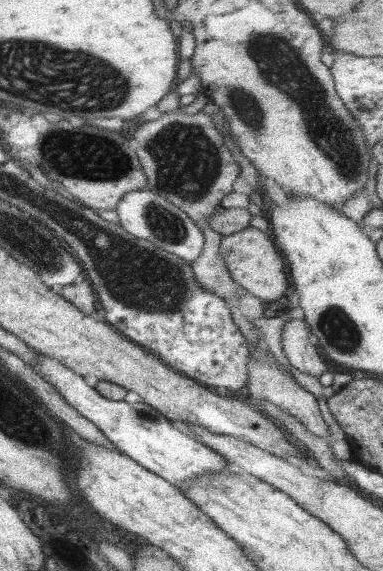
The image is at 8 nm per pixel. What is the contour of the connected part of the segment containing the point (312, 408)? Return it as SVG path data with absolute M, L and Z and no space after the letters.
M250 358L247 362L247 376L248 383L244 388L244 392L249 395L254 405L261 402L268 402L272 410L274 408L285 410L290 416L296 418L302 426L305 426L308 432L330 442L328 425L326 425L322 417L320 417L317 400L310 393L304 391L293 378L291 379L288 375L284 375L278 365Z

